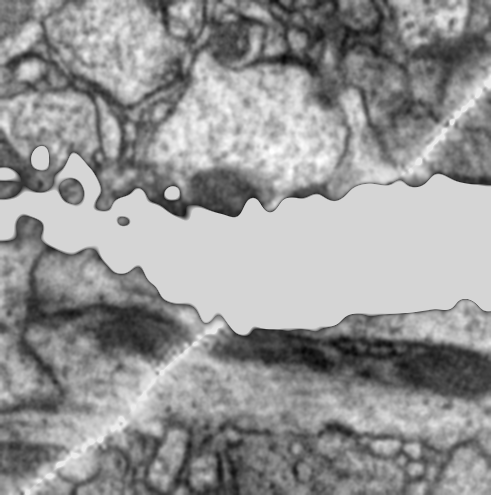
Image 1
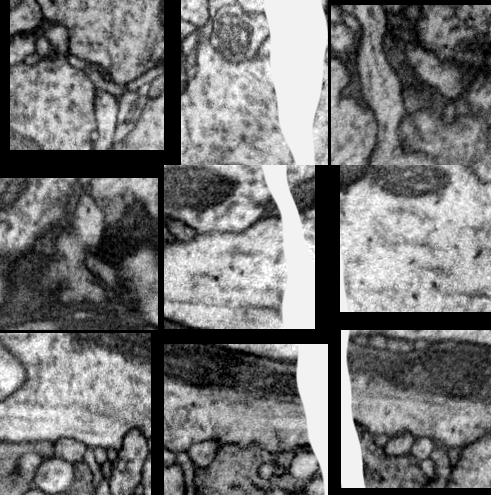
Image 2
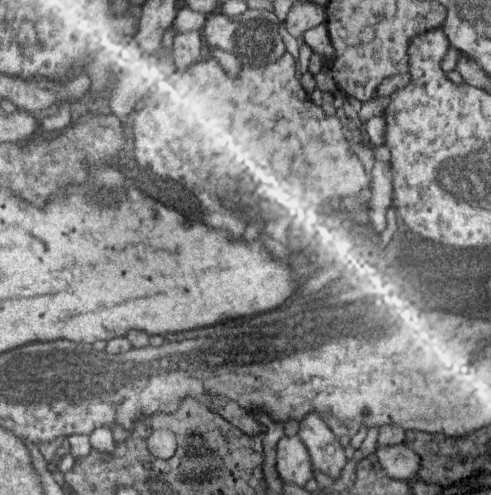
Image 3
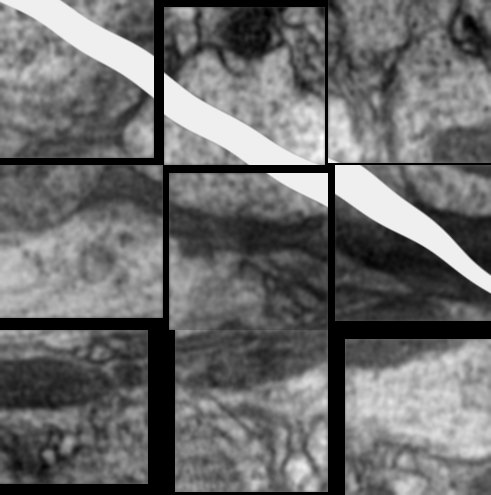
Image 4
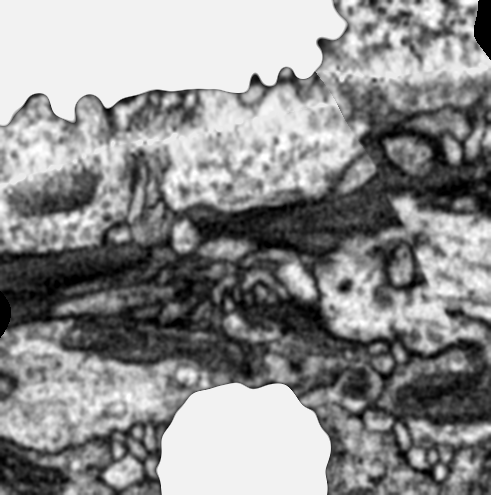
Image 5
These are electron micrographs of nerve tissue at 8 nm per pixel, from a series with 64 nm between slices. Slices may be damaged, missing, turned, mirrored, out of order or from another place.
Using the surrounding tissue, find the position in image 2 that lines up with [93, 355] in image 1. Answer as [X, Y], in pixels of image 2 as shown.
[74, 351]

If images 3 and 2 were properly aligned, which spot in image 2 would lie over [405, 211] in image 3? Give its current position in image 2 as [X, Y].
[66, 219]

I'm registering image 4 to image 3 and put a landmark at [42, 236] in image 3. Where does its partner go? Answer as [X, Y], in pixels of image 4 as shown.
[34, 251]

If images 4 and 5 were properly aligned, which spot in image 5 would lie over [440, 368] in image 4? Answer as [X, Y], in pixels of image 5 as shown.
[83, 367]

